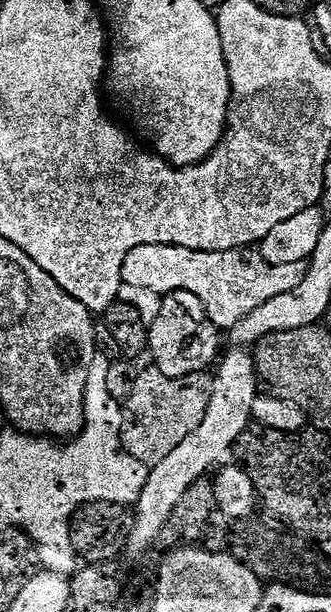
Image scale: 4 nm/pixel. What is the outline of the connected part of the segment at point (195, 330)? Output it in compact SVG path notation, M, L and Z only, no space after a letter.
M182 293L167 294L158 315L148 326L148 353L150 358L152 357L151 364L167 377L186 377L211 370L222 353L220 337L221 330L208 318L200 301Z

